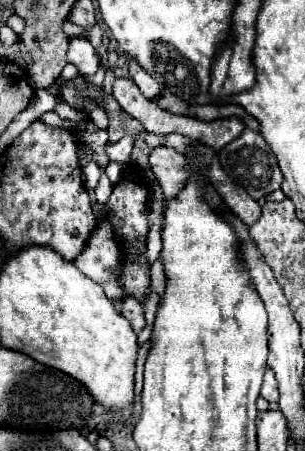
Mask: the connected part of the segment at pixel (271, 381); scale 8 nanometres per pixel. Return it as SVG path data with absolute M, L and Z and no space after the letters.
M265 372L265 378L263 378L263 388L261 388L261 396L267 400L267 402L277 402L279 400L279 388L277 388L277 380L273 376L273 372Z

